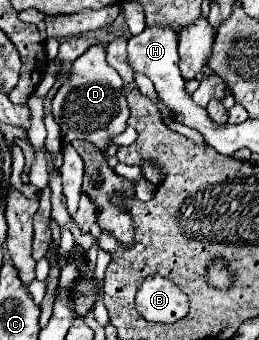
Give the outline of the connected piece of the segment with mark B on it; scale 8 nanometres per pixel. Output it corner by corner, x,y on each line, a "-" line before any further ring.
154,273
140,283
136,293
136,309
148,321
174,323
188,313
190,303
178,285

